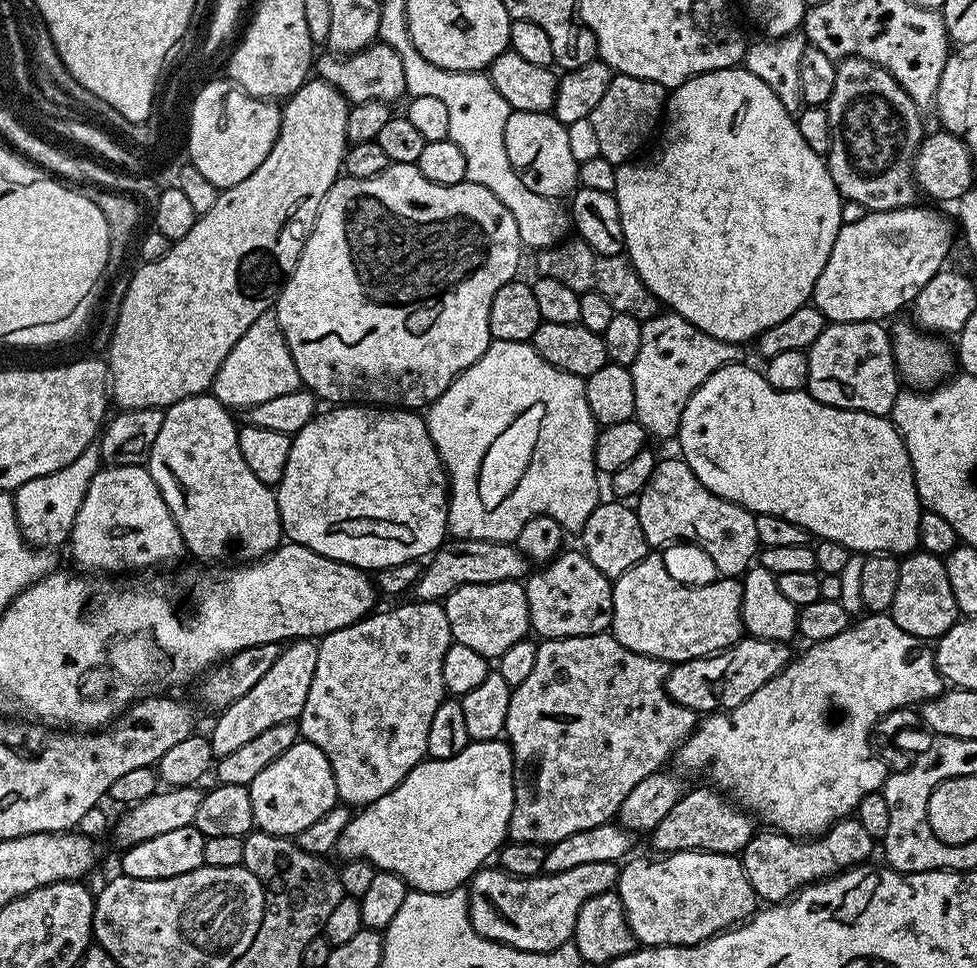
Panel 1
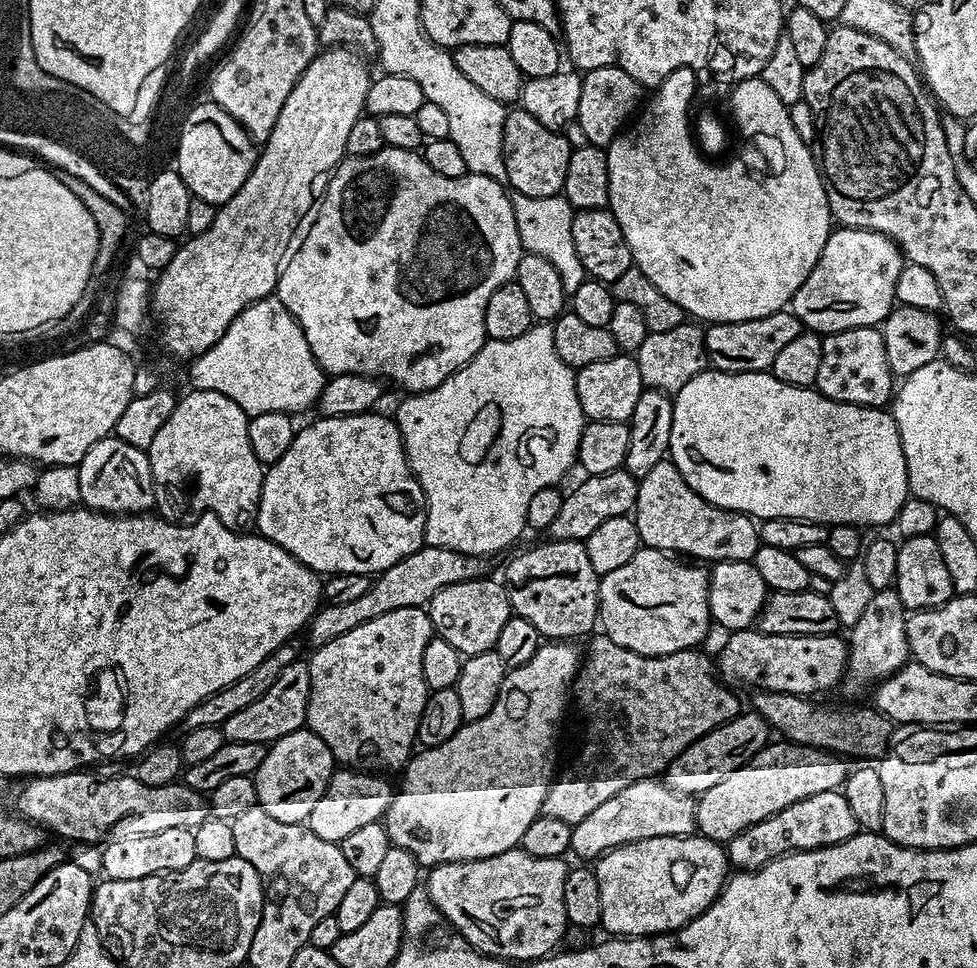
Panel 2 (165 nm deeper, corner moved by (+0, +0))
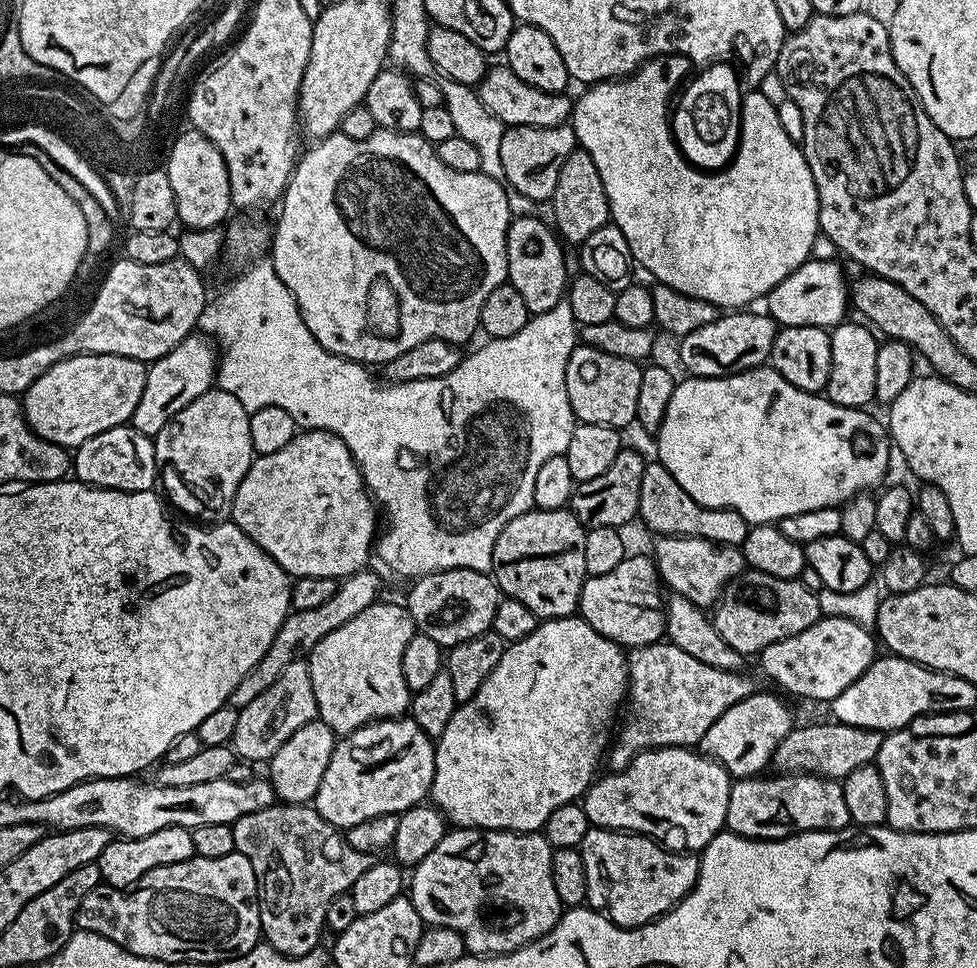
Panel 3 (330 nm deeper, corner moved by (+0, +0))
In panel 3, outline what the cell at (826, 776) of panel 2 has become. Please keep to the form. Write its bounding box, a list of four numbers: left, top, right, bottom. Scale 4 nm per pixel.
[771,724,885,781]

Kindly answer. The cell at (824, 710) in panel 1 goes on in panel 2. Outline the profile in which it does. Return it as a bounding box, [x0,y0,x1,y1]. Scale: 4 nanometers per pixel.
[846,587,909,688]

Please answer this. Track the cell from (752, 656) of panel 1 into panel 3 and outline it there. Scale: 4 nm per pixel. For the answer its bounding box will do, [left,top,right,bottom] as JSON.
[758,616,878,702]

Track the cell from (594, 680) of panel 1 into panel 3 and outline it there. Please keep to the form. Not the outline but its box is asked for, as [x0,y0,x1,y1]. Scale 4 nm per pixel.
[610,642,754,770]

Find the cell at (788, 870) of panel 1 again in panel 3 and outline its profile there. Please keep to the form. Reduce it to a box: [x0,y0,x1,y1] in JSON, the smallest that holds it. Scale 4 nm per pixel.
[724,774,852,840]

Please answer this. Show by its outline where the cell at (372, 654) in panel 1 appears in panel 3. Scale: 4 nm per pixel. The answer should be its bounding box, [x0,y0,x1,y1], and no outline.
[306,603,417,734]

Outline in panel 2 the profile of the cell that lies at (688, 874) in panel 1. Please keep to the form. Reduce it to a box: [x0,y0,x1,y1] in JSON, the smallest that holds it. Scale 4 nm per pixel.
[595,834,730,938]

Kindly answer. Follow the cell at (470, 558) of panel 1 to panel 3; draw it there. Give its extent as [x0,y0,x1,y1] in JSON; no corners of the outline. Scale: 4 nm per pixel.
[570,447,645,529]

